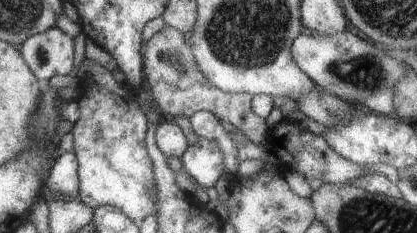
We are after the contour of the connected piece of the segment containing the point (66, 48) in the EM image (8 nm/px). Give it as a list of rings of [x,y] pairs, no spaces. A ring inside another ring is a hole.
[[[59,27],[33,35],[20,45],[21,54],[43,82],[56,74],[71,75],[75,68],[73,40]]]

